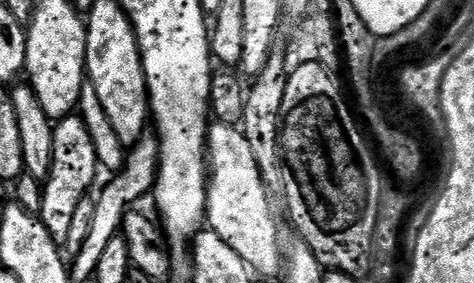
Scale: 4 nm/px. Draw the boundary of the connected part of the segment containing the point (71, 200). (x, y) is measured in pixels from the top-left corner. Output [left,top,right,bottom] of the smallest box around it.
[39,114,98,245]

